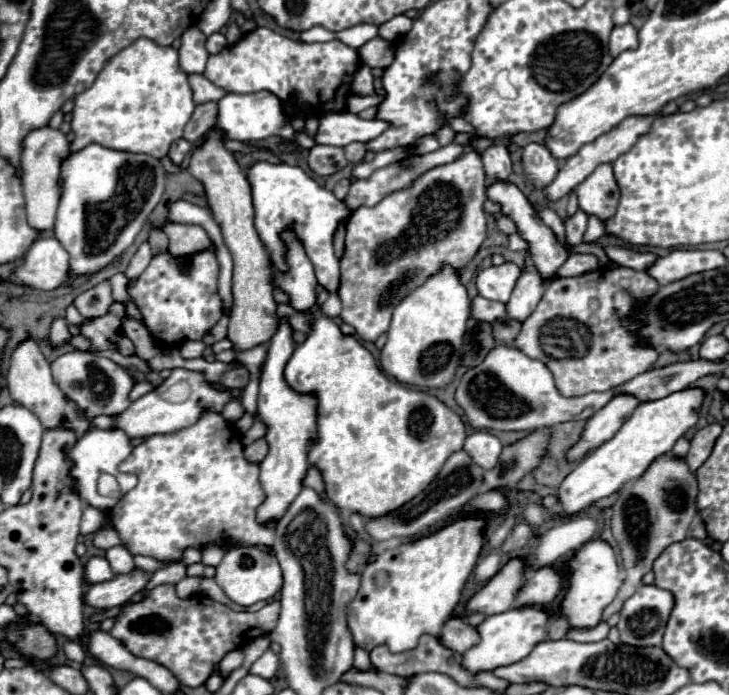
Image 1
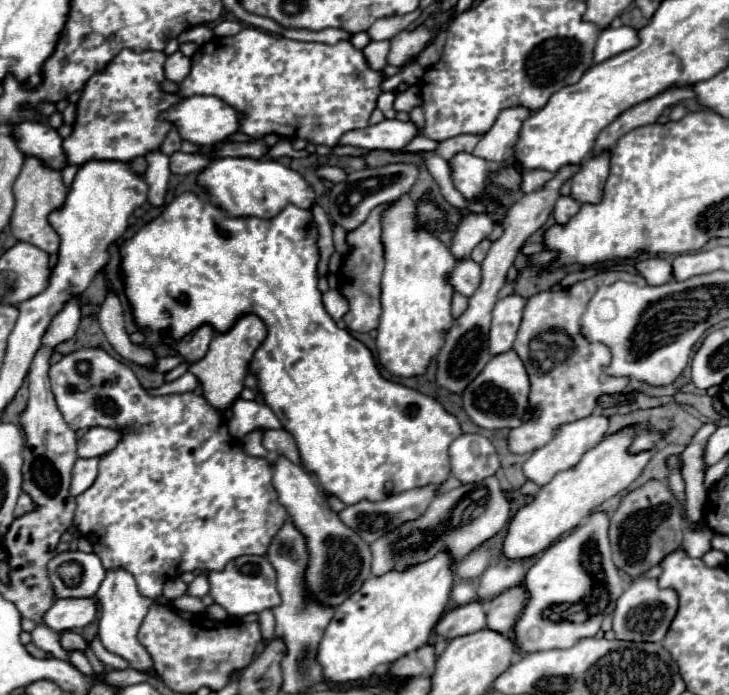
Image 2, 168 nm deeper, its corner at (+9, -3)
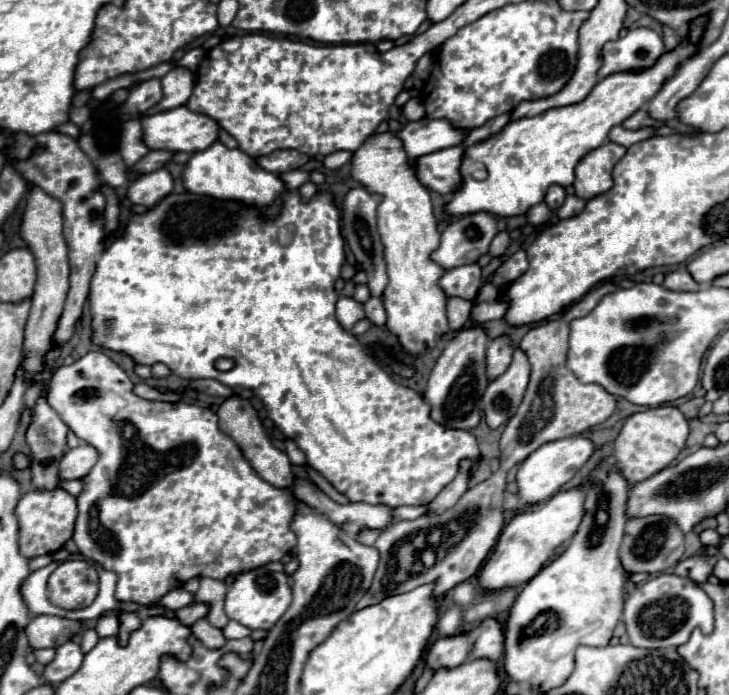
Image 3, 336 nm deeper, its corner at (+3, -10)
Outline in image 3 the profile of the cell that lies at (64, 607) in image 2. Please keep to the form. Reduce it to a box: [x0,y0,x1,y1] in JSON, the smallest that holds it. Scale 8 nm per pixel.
[24,615,80,651]

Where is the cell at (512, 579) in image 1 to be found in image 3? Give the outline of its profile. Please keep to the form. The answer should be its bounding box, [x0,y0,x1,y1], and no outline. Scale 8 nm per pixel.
[426,635,470,671]

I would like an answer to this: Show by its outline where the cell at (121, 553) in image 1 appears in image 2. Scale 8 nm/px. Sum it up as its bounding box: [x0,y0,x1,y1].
[96,568,152,674]

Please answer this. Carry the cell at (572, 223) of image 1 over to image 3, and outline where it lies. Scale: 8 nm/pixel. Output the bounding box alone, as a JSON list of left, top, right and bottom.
[558,195,586,219]

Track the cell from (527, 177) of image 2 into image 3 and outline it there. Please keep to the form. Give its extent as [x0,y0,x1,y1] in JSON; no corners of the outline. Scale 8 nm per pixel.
[546,185,566,211]

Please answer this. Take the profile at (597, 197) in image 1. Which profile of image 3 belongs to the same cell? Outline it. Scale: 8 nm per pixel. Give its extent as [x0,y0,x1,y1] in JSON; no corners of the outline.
[574,141,626,199]

